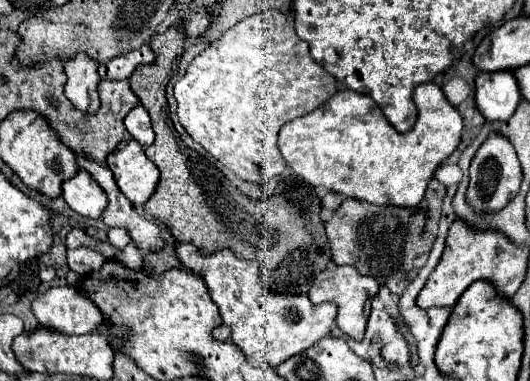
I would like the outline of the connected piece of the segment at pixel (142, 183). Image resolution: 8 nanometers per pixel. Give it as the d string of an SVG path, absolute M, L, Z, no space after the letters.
M135 140L121 142L107 154L107 166L115 174L119 190L131 204L145 204L157 188L159 170Z

